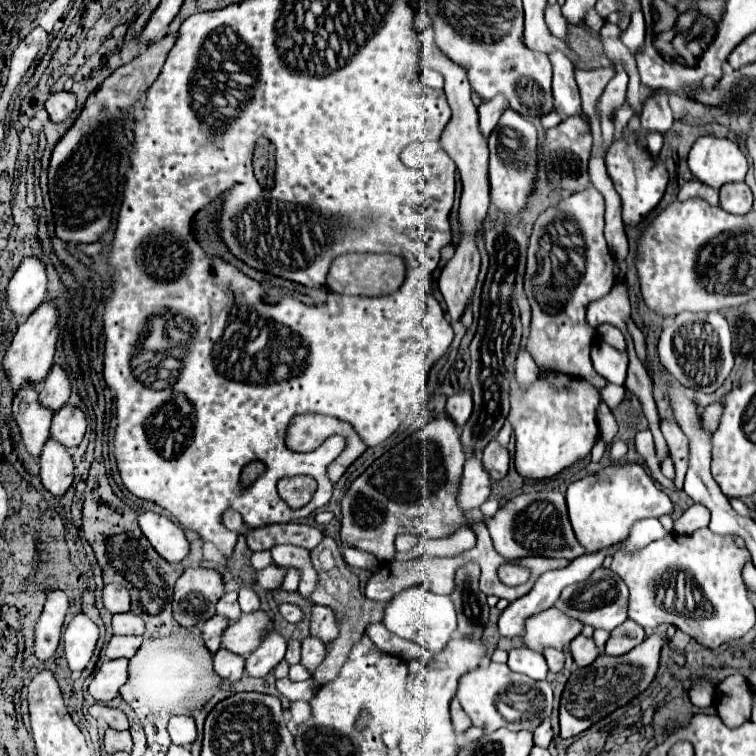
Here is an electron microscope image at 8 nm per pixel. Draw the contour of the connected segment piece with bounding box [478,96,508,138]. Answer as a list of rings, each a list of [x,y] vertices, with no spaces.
[[[496,96],[484,104],[478,106],[478,116],[480,116],[480,130],[482,134],[488,138],[492,134],[492,130],[496,128],[500,116],[502,116],[502,110],[508,108],[508,102],[504,102],[504,98]]]

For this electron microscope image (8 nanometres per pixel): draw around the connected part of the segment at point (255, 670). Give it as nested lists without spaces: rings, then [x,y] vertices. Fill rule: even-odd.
[[[270,632],[264,638],[264,642],[246,658],[248,676],[256,678],[266,676],[270,670],[274,670],[278,662],[284,660],[284,652],[286,652],[286,640],[278,632]]]

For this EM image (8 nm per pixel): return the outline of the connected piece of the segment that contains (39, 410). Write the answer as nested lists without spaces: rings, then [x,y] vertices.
[[[26,384],[16,392],[12,414],[20,426],[28,452],[38,458],[46,438],[50,436],[52,410],[40,402],[40,392],[36,386]]]

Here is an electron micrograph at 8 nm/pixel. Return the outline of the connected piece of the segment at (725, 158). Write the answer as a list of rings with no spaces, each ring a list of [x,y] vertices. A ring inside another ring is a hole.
[[[710,134],[700,136],[694,142],[688,166],[700,182],[712,188],[720,188],[728,182],[742,182],[748,172],[748,160],[738,142]]]

